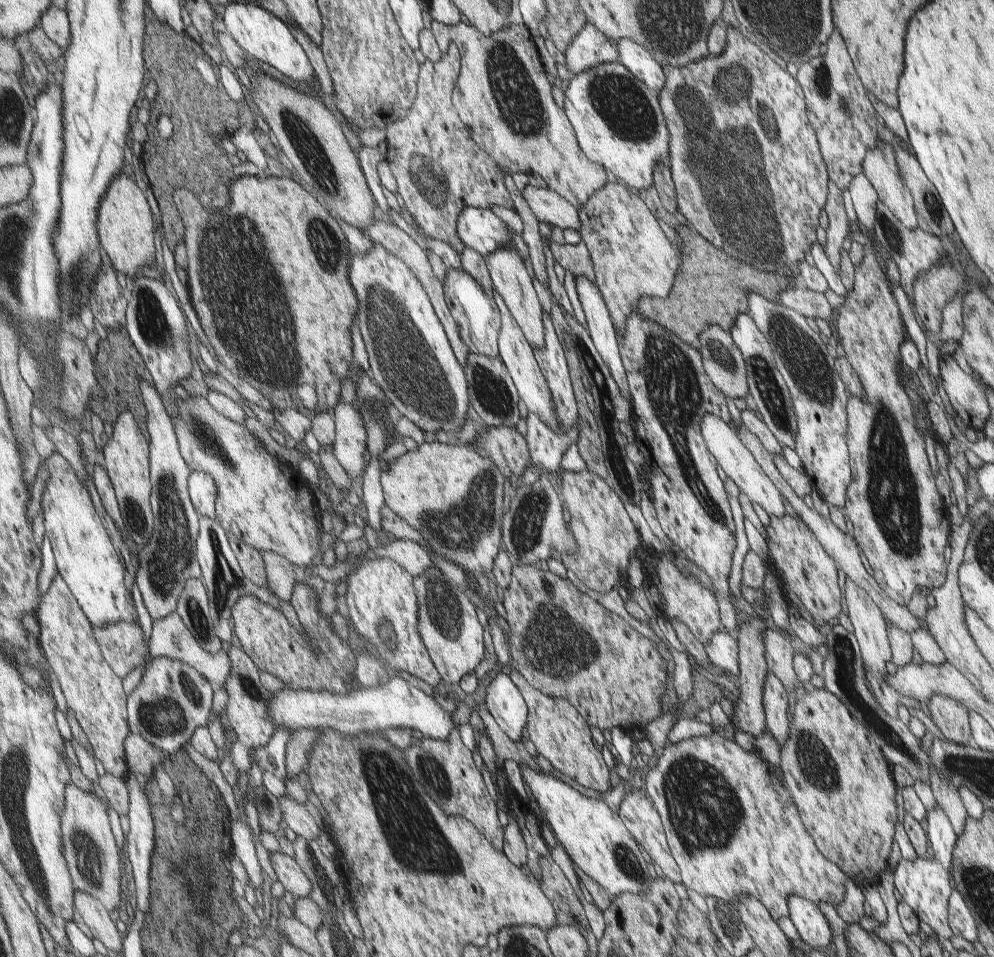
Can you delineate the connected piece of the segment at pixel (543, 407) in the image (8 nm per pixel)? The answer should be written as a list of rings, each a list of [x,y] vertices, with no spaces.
[[[494,290],[491,295],[500,314],[500,329],[497,339],[498,357],[505,365],[505,368],[507,368],[507,375],[511,378],[515,386],[519,400],[521,400],[521,402],[525,404],[525,408],[527,408],[529,412],[533,412],[549,430],[555,433],[562,432],[559,431],[559,422],[557,422],[555,412],[553,412],[553,400],[551,400],[551,394],[549,394],[547,384],[545,384],[545,380],[543,380],[543,374],[541,374],[539,365],[533,356],[532,347],[527,340],[525,340],[521,329],[517,326],[515,320],[513,320],[511,314],[509,314],[509,310],[507,310],[507,306],[505,306],[503,300],[501,300],[501,296]]]

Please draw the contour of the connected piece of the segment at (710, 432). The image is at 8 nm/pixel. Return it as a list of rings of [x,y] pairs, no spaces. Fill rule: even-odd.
[[[706,413],[702,417],[702,421],[699,424],[699,430],[701,438],[709,450],[709,454],[715,458],[716,464],[718,464],[725,473],[725,476],[729,478],[735,486],[737,486],[739,492],[745,494],[751,504],[757,504],[761,507],[768,516],[776,516],[781,518],[785,515],[785,506],[783,506],[783,500],[781,500],[780,492],[775,488],[775,485],[769,480],[768,476],[765,476],[763,469],[757,464],[757,461],[749,454],[749,450],[745,448],[745,445],[737,438],[734,429],[730,424],[721,420],[719,416]]]

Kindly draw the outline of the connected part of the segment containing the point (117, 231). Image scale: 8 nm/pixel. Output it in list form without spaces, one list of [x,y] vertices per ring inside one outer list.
[[[122,172],[111,181],[107,196],[100,202],[99,242],[103,245],[105,256],[113,262],[114,270],[126,276],[133,277],[143,268],[155,264],[155,220],[151,206],[137,182]]]

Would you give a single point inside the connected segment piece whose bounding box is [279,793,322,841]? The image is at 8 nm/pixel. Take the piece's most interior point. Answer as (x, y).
(297, 817)

